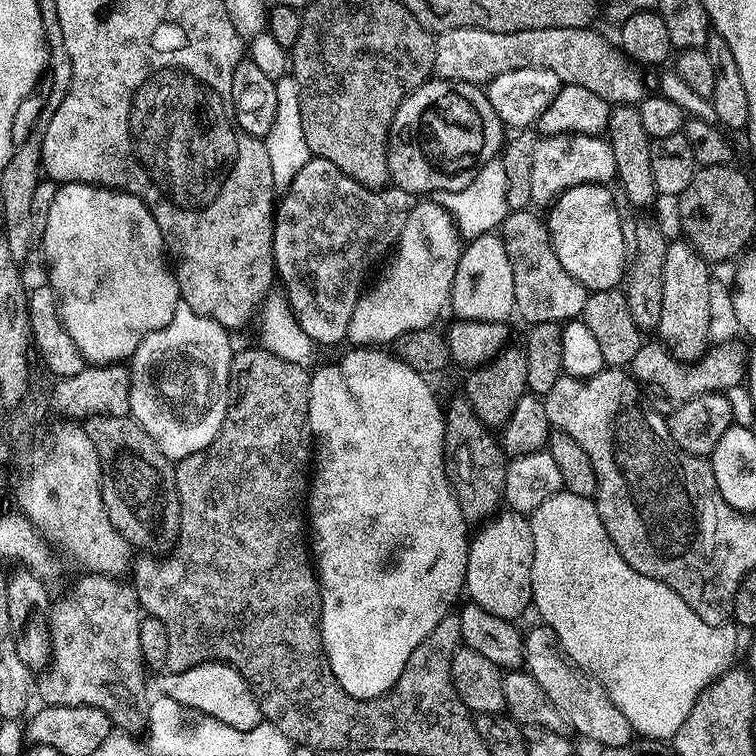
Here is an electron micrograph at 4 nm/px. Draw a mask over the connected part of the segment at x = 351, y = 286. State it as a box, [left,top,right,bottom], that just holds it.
[272,158,413,344]

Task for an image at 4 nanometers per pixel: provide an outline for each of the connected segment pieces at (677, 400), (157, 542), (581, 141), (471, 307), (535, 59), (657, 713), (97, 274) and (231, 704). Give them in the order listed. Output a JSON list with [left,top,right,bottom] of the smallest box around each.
[[630,339,748,414],[83,415,180,558],[530,136,615,206],[450,234,516,322],[433,28,646,106],[528,490,737,741],[42,184,182,365],[144,661,264,730]]

